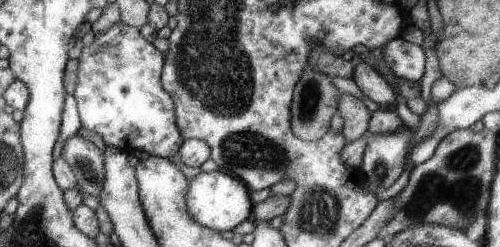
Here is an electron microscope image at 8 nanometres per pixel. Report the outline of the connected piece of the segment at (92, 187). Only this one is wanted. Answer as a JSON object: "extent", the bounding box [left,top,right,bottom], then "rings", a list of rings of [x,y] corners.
{"extent":[60,133,104,197],"rings":[[[76,133],[63,142],[60,156],[71,166],[76,187],[84,195],[98,197],[104,178],[102,151]]]}

